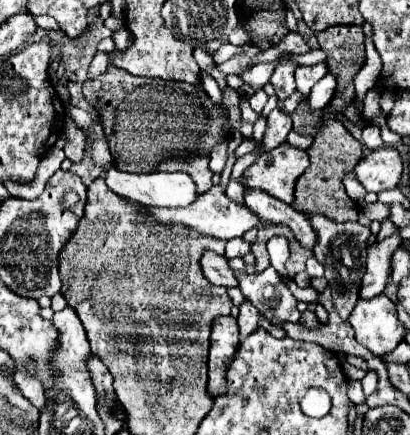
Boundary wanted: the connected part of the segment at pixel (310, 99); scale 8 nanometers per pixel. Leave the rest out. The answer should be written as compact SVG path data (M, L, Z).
M327 73L321 81L317 81L311 89L311 93L307 95L307 105L313 111L321 111L333 97L333 89L335 89L335 77L331 73Z

